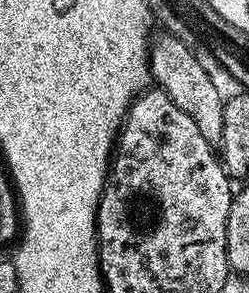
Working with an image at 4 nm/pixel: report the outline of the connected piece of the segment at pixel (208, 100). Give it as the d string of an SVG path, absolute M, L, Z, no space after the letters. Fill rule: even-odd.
M156 34L148 48L151 78L156 86L166 92L167 96L181 109L181 113L189 113L201 129L205 141L217 145L221 141L221 125L223 124L223 105L225 100L217 95L210 78L197 61L193 48L185 45L179 38L171 34Z

